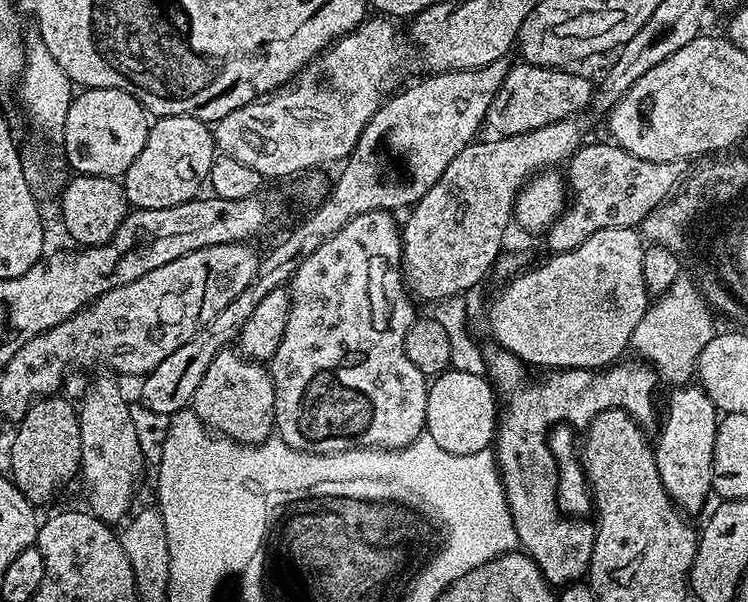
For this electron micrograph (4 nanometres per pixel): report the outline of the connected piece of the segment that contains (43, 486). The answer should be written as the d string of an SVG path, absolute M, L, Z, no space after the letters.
M53 394L37 399L30 410L21 418L15 429L14 444L12 444L12 460L9 470L10 478L18 486L20 492L34 506L40 506L50 501L62 486L66 485L81 471L81 434L80 413L73 401L60 394Z

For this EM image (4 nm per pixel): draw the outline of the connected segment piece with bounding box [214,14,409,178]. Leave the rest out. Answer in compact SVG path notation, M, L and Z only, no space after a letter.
M380 14L365 19L354 31L347 32L328 45L284 87L215 121L217 149L223 155L238 158L238 162L258 170L262 178L295 177L297 174L323 169L328 166L324 164L332 164L335 160L343 161L356 147L366 122L370 122L385 99L401 87L400 71L408 64L409 41L406 36L404 41L403 34L392 24L395 23L391 19Z

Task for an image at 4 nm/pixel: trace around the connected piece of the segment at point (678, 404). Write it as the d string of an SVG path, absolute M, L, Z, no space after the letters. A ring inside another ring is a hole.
M699 386L677 387L668 400L668 413L662 416L664 429L654 440L656 465L662 486L677 508L693 514L713 495L714 438L718 423L718 410L714 402Z

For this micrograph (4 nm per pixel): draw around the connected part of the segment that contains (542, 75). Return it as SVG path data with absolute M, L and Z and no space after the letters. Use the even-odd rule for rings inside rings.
M513 63L506 78L490 102L486 117L487 127L492 127L497 137L517 136L538 130L550 122L584 111L591 102L594 84L584 76L575 76L572 70L543 68L537 64Z

